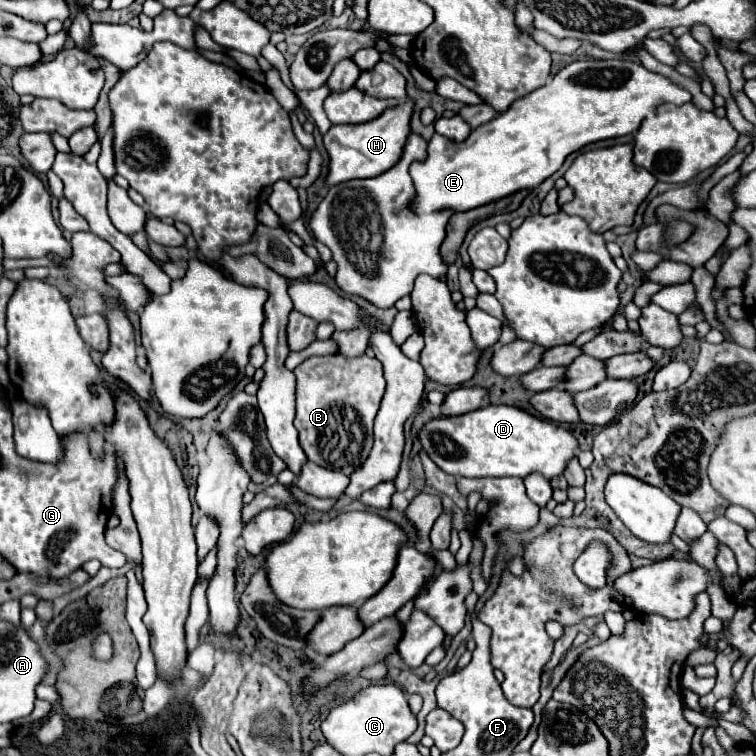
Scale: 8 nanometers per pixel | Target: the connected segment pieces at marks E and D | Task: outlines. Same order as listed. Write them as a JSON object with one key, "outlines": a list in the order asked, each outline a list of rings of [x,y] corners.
{"outlines":[[[[577,60],[559,70],[553,80],[533,90],[531,94],[515,100],[507,112],[493,118],[491,124],[473,130],[465,142],[451,142],[435,134],[427,146],[427,160],[411,164],[411,178],[415,182],[417,198],[411,204],[415,214],[451,208],[455,212],[471,210],[491,200],[505,198],[521,188],[535,188],[553,172],[557,172],[571,152],[607,138],[633,134],[641,122],[655,116],[659,104],[673,102],[677,106],[691,100],[691,94],[669,80],[667,76],[649,72],[643,64],[631,60]]],[[[489,404],[485,408],[479,408],[475,412],[459,414],[459,416],[439,416],[429,420],[421,430],[419,430],[419,442],[427,456],[447,474],[453,476],[467,476],[467,478],[485,478],[485,476],[517,476],[525,478],[527,474],[539,470],[545,478],[553,478],[557,474],[563,474],[567,460],[575,456],[577,450],[577,440],[573,438],[571,432],[565,428],[557,426],[551,420],[537,418],[521,408],[513,406],[495,406]]]]}

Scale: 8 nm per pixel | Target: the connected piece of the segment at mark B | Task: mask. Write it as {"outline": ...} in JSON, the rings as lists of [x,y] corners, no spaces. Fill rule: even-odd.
{"outline":[[[329,354],[329,356],[311,356],[303,360],[295,370],[297,378],[297,416],[295,416],[295,428],[299,432],[301,448],[323,448],[323,466],[331,468],[335,466],[337,456],[337,470],[353,472],[357,464],[363,464],[371,452],[373,446],[373,420],[379,410],[381,398],[385,394],[385,378],[383,378],[383,366],[377,358],[369,356],[355,356],[347,358],[341,354]]]}

